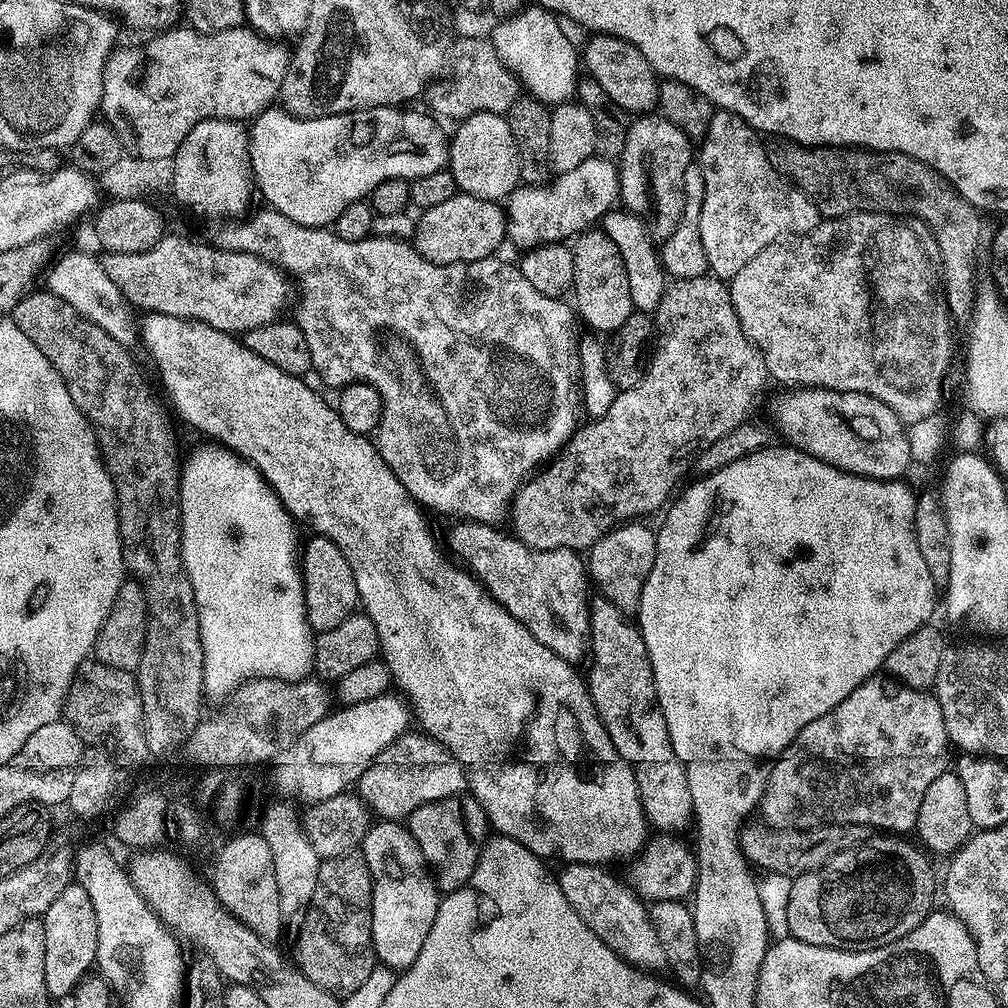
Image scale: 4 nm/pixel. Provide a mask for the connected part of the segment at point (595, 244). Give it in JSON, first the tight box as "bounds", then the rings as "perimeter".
{"bounds":[570,230,634,334],"perimeter":[[[603,230],[581,232],[571,241],[570,247],[574,254],[574,282],[571,295],[576,296],[576,300],[574,299],[575,311],[583,323],[585,320],[593,328],[589,328],[593,333],[611,334],[614,330],[618,330],[618,326],[622,326],[622,322],[626,322],[626,318],[630,318],[630,314],[634,311],[630,298],[630,282],[624,265],[625,253],[620,253],[621,245],[617,241],[611,240]]]}

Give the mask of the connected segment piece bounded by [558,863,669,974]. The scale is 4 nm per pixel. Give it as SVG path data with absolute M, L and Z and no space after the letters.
M595 864L563 865L558 879L558 891L570 902L573 913L582 924L590 926L614 954L618 954L633 968L647 974L664 974L669 971L666 950L658 942L658 930L652 924L649 905L632 891L627 883L615 880L609 869Z

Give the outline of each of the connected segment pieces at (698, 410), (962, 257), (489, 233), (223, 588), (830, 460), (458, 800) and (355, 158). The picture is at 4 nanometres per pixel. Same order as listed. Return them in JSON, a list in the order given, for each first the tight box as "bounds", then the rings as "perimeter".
[{"bounds":[510,274,769,550],"perimeter":[[[705,274],[698,278],[673,279],[665,287],[658,306],[654,309],[654,347],[648,357],[644,376],[634,386],[617,391],[614,402],[606,410],[604,416],[589,419],[587,421],[589,424],[587,422],[581,423],[571,440],[564,445],[559,456],[520,485],[516,497],[512,499],[510,509],[510,524],[512,520],[513,528],[511,531],[516,539],[521,540],[534,550],[558,550],[559,548],[587,550],[594,546],[596,540],[600,540],[612,529],[620,527],[621,524],[635,521],[637,518],[648,518],[644,516],[650,515],[651,512],[658,511],[657,513],[659,513],[669,503],[673,493],[677,491],[676,483],[679,482],[684,467],[687,464],[689,467],[690,461],[696,453],[702,451],[706,446],[710,446],[710,442],[718,442],[718,438],[722,438],[722,434],[730,434],[730,430],[734,430],[734,426],[743,424],[749,419],[748,411],[751,410],[756,395],[763,390],[764,383],[769,383],[769,380],[768,367],[762,354],[748,341],[747,334],[738,322],[738,314],[734,310],[732,299],[728,293],[728,284],[711,274]]]},{"bounds":[765,138,981,309],"perimeter":[[[772,138],[765,143],[766,158],[770,158],[770,166],[791,182],[812,201],[812,205],[820,211],[821,217],[831,218],[845,216],[851,212],[892,212],[896,216],[913,215],[928,225],[938,242],[944,295],[948,297],[948,307],[969,309],[974,302],[972,278],[974,276],[974,252],[980,236],[981,213],[945,176],[939,176],[926,162],[918,158],[910,158],[901,152],[879,152],[873,148],[855,146],[809,146],[793,140]]]},{"bounds":[414,194,506,264],"perimeter":[[[458,194],[439,206],[423,209],[419,216],[414,224],[414,247],[419,256],[435,264],[464,264],[467,260],[481,260],[493,255],[497,251],[495,248],[506,240],[506,214],[495,200]]]},{"bounds":[180,442,314,701],"perimeter":[[[204,442],[201,448],[193,450],[183,461],[180,469],[180,561],[194,590],[194,602],[198,612],[200,641],[204,651],[204,694],[209,701],[227,701],[233,689],[247,680],[258,678],[274,678],[275,680],[307,680],[313,675],[314,669],[314,633],[306,618],[304,605],[304,579],[300,576],[298,553],[302,548],[302,540],[296,537],[297,521],[284,508],[278,494],[267,482],[264,475],[247,460],[231,452],[215,442]]]},{"bounds":[776,386,913,480],"perimeter":[[[801,386],[780,391],[784,392],[776,396],[780,403],[780,421],[776,428],[799,452],[810,454],[843,472],[875,480],[903,477],[908,464],[913,463],[905,424],[890,406],[878,402],[878,398],[857,392]]]},{"bounds":[406,795,481,894],"perimeter":[[[459,795],[426,802],[410,813],[406,821],[408,833],[414,842],[418,842],[418,850],[422,850],[436,886],[444,894],[458,892],[463,884],[468,883],[481,853],[478,844],[472,841],[472,816],[464,799]]]},{"bounds":[248,106,449,228],"perimeter":[[[273,106],[260,113],[251,121],[248,128],[248,149],[250,150],[250,162],[252,163],[252,179],[255,187],[264,195],[263,203],[271,206],[276,212],[284,212],[286,218],[290,218],[294,222],[298,222],[307,228],[328,228],[335,225],[338,214],[342,214],[342,210],[346,210],[346,206],[350,206],[356,200],[364,200],[371,197],[373,190],[382,182],[386,182],[390,178],[398,178],[399,180],[407,180],[409,182],[422,178],[422,174],[434,174],[438,170],[442,170],[448,163],[448,146],[449,137],[444,136],[444,132],[435,124],[437,121],[431,115],[423,116],[420,112],[404,112],[403,107],[389,106],[386,108],[361,108],[358,112],[343,112],[337,116],[323,116],[322,118],[310,118],[309,120],[301,120],[297,117],[285,112],[283,107]]]}]

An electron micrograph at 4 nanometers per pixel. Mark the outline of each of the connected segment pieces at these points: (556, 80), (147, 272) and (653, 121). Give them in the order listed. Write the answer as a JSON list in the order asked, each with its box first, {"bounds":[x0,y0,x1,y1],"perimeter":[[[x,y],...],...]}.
[{"bounds":[490,6,582,106],"perimeter":[[[525,6],[515,16],[493,25],[490,39],[494,50],[527,95],[549,106],[569,103],[575,97],[582,60],[555,12],[539,6]]]},{"bounds":[99,234,288,334],"perimeter":[[[166,234],[159,242],[157,242],[157,244],[155,244],[154,246],[150,246],[150,250],[142,250],[138,254],[122,254],[121,252],[110,252],[101,255],[99,257],[99,262],[102,266],[102,270],[106,270],[106,278],[110,278],[110,282],[114,282],[114,286],[118,286],[118,290],[124,295],[125,301],[127,301],[129,305],[133,304],[134,307],[141,308],[141,313],[147,314],[149,312],[157,312],[158,314],[170,314],[174,318],[182,318],[183,320],[197,320],[198,322],[202,322],[203,324],[209,324],[210,326],[214,326],[215,328],[217,328],[218,330],[222,330],[223,332],[230,332],[233,334],[243,334],[250,331],[250,329],[252,328],[257,328],[258,326],[262,326],[263,324],[270,323],[271,320],[277,319],[277,317],[279,317],[281,313],[283,313],[280,311],[282,311],[284,308],[284,298],[288,294],[288,290],[284,286],[284,280],[286,284],[285,273],[281,272],[278,268],[276,268],[275,265],[266,263],[266,261],[264,261],[262,258],[258,258],[254,254],[246,254],[245,252],[227,252],[226,250],[222,250],[219,246],[212,245],[211,248],[211,246],[208,244],[195,244],[194,241],[187,240],[187,238],[184,236],[172,236],[172,234]]]},{"bounds":[618,114,694,242],"perimeter":[[[640,114],[629,123],[626,142],[618,161],[620,176],[619,203],[644,221],[651,239],[662,242],[674,234],[684,213],[684,179],[686,170],[694,163],[694,144],[666,117],[659,114]]]}]

